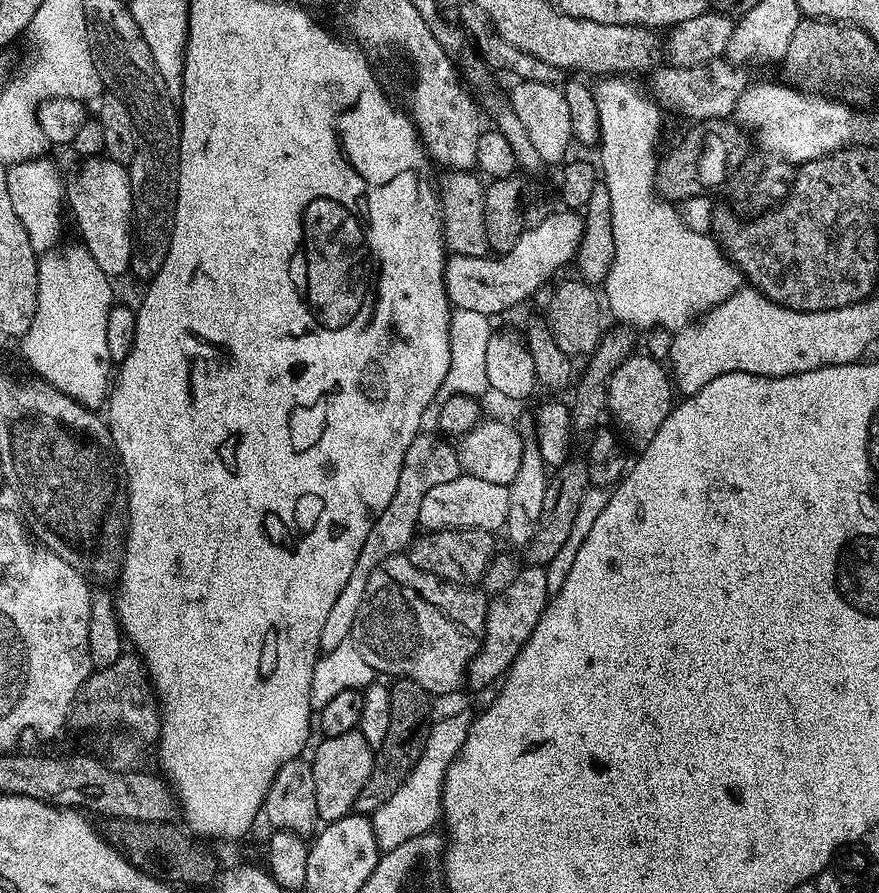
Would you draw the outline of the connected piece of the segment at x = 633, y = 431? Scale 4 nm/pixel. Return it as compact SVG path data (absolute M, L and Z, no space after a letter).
M632 354L617 366L608 380L607 411L637 440L637 445L643 446L652 441L654 434L658 434L658 426L672 413L672 392L674 384L669 369L661 361L647 354Z

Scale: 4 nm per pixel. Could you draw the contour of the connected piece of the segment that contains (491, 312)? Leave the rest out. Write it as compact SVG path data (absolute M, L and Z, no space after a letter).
M572 210L549 211L540 226L524 230L514 242L514 250L503 253L496 260L487 255L464 256L466 282L472 288L472 302L484 302L484 316L495 318L499 312L512 308L532 296L563 264L577 257L580 239L583 238L584 221L576 224L577 213Z

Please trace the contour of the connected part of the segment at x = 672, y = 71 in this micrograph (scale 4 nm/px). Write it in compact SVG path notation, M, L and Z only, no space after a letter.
M724 58L712 59L700 65L690 65L689 68L663 67L657 67L651 73L651 99L665 113L673 112L676 116L685 116L688 122L731 117L736 108L736 100L746 89L746 81L744 82L744 76L740 73L743 71L737 70Z

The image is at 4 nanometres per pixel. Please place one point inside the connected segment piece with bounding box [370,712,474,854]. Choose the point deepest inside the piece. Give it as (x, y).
(416, 807)

